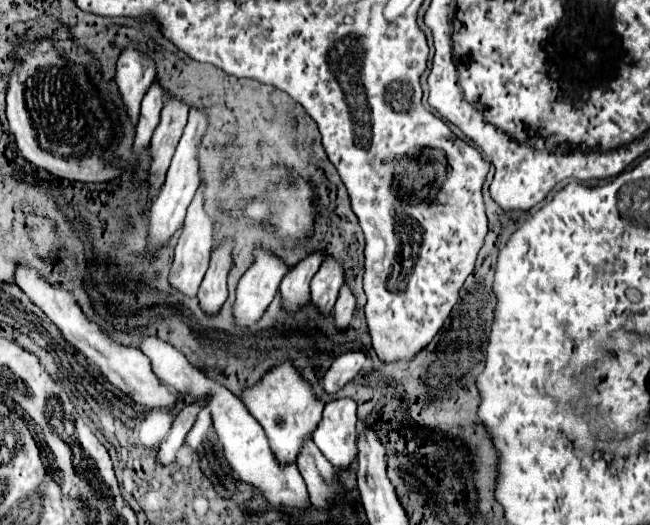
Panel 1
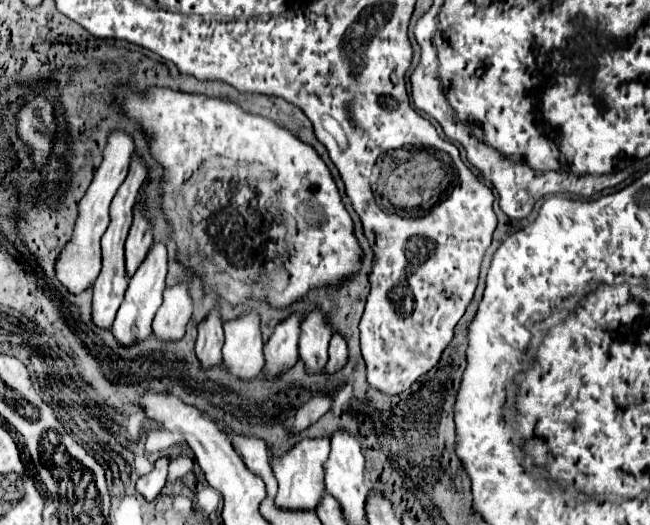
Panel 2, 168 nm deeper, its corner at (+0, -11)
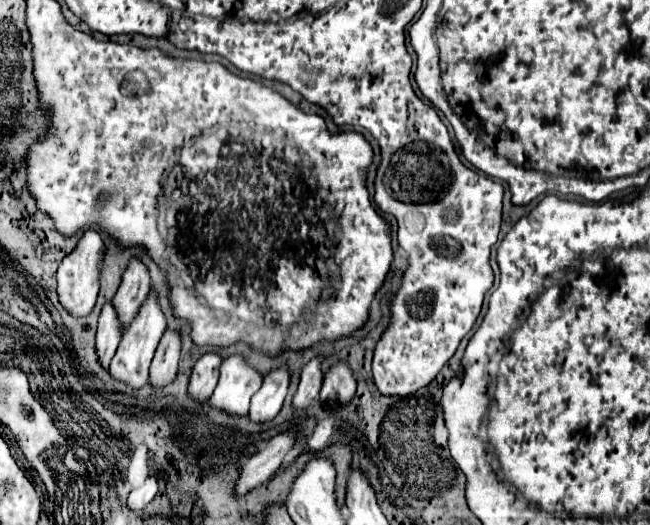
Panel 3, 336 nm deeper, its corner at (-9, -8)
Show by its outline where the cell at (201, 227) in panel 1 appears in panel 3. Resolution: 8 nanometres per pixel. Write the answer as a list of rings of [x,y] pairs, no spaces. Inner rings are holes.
[[[177,332],[163,334],[151,364],[151,386],[155,390],[161,390],[175,380],[177,362],[179,362],[179,346],[181,346],[181,340]]]

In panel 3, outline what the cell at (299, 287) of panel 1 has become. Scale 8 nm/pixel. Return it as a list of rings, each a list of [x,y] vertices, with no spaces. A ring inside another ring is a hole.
[[[285,366],[267,374],[261,388],[257,390],[257,394],[251,400],[249,420],[257,422],[257,424],[273,420],[283,406],[287,386],[289,386],[289,372]]]

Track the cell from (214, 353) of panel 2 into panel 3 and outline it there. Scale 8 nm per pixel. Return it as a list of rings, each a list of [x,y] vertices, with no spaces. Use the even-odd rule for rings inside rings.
[[[205,354],[197,360],[187,386],[187,394],[195,402],[205,404],[209,400],[209,396],[213,394],[213,388],[217,386],[219,366],[221,366],[221,358],[217,354]]]

